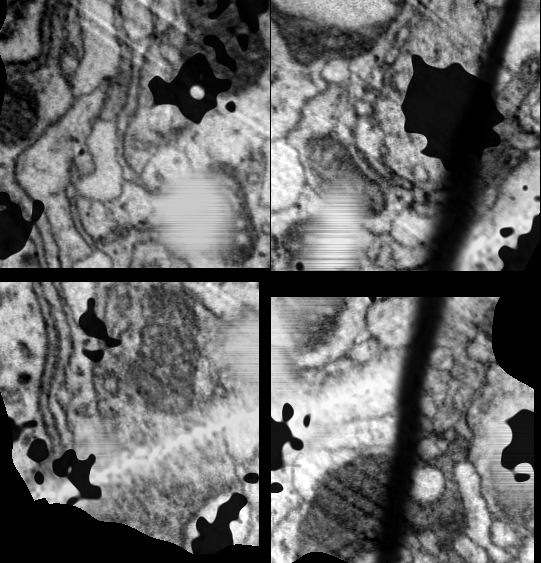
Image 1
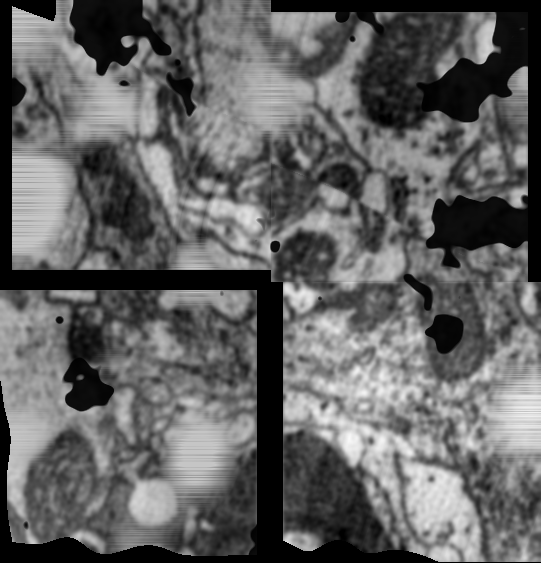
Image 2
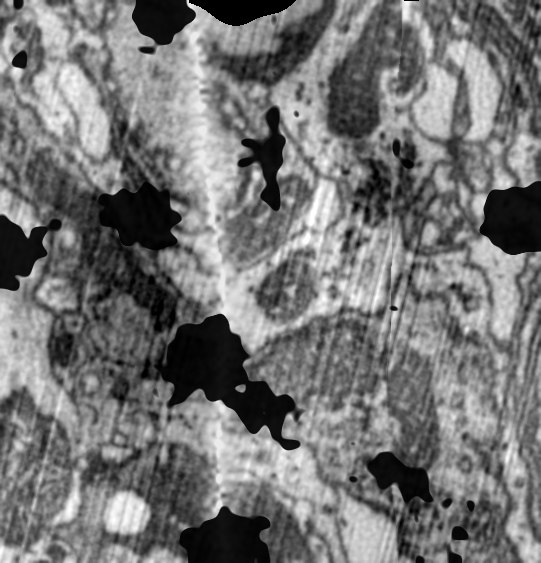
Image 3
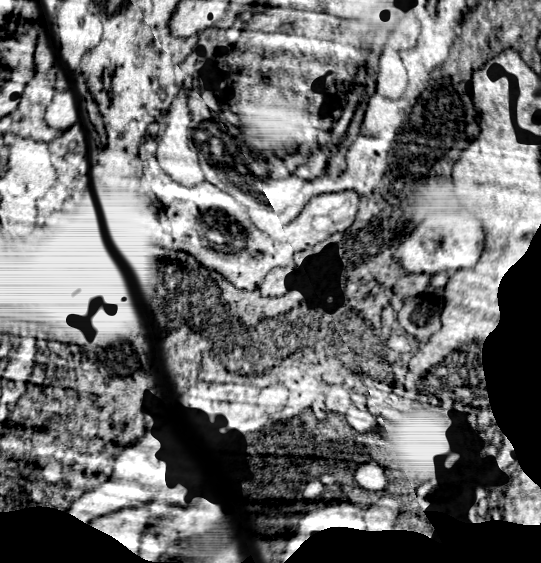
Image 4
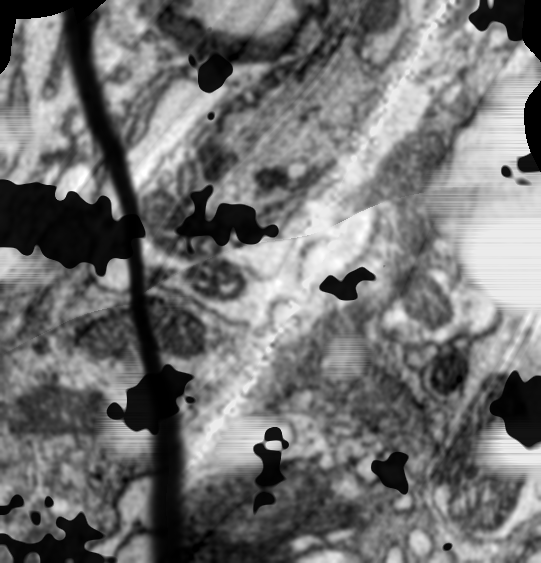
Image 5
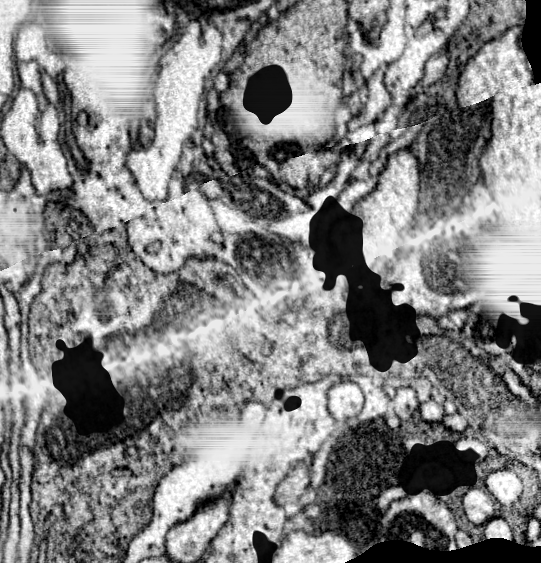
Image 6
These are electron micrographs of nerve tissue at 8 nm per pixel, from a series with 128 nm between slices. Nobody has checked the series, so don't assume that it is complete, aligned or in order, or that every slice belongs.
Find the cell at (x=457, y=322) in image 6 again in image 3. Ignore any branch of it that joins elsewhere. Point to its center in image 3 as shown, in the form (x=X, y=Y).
(x=73, y=323)

